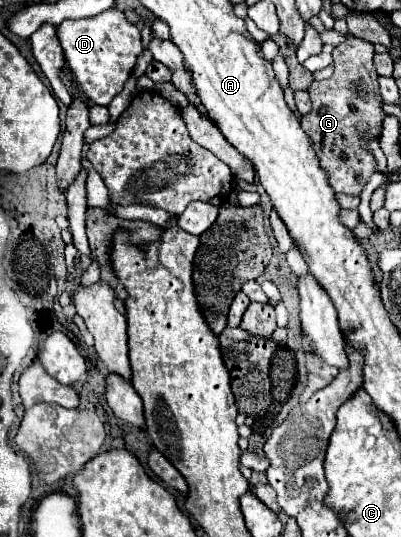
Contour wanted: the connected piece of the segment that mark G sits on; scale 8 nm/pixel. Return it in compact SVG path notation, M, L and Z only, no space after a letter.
M347 37L343 43L339 43L333 49L333 65L335 65L335 73L325 79L325 81L315 81L311 83L311 87L307 89L309 97L311 97L311 111L307 115L303 115L301 127L303 131L309 135L313 149L319 157L321 169L327 171L327 181L331 183L331 187L337 193L349 193L349 195L359 195L363 185L369 181L369 177L375 173L375 157L363 149L363 139L357 135L357 129L365 131L369 135L369 139L379 139L381 133L381 123L385 113L381 111L381 95L377 91L377 71L373 65L373 45L365 39L359 37Z

